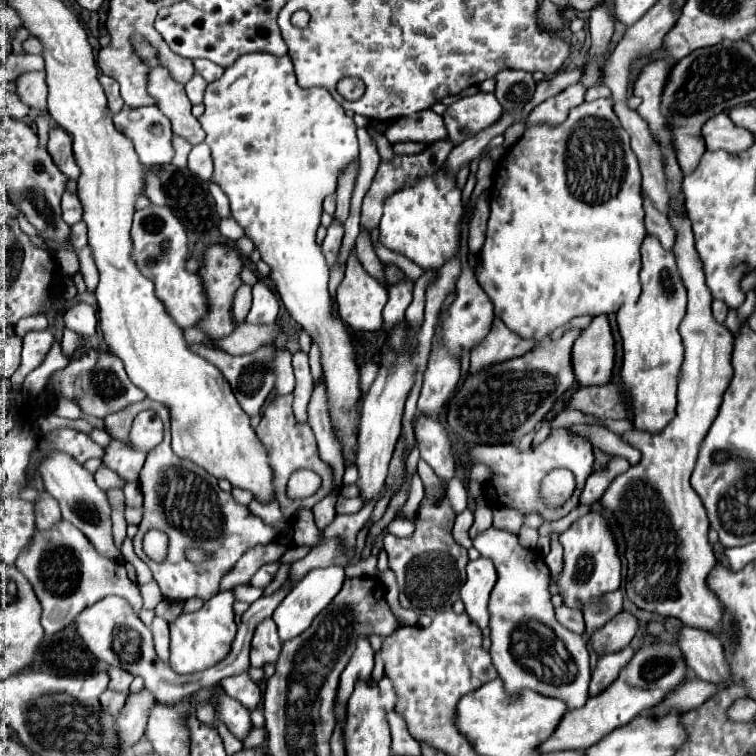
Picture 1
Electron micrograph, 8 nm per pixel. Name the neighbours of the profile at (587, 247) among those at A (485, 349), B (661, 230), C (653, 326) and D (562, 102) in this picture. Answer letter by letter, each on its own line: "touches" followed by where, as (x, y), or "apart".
A: touches (512, 330)
B: touches (643, 214)
C: touches (639, 276)
D: touches (557, 124)

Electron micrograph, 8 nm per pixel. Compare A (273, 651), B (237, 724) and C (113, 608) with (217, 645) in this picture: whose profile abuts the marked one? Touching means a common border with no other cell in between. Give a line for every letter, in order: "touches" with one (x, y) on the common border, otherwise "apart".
A: apart
B: apart
C: touches (205, 668)

